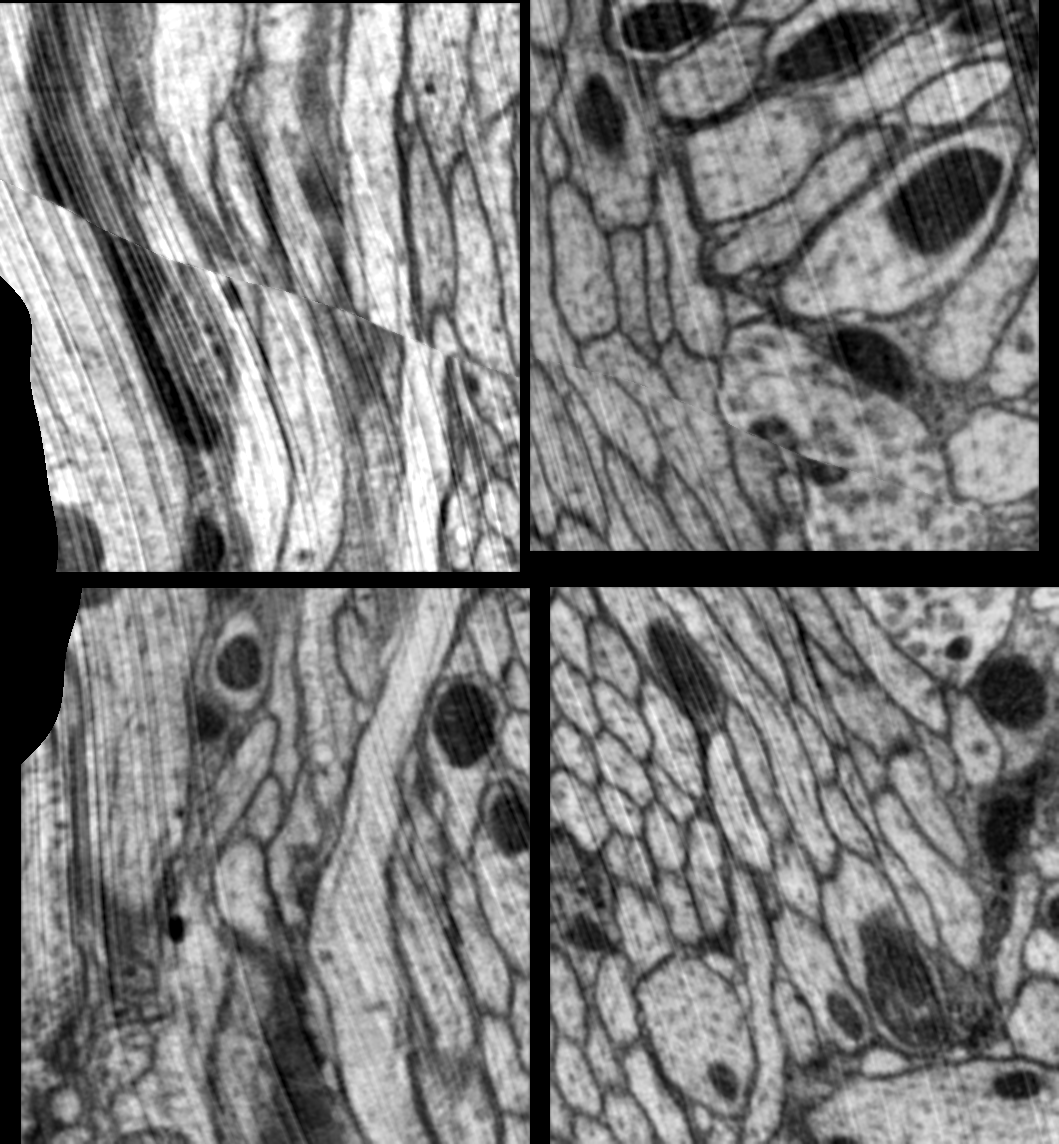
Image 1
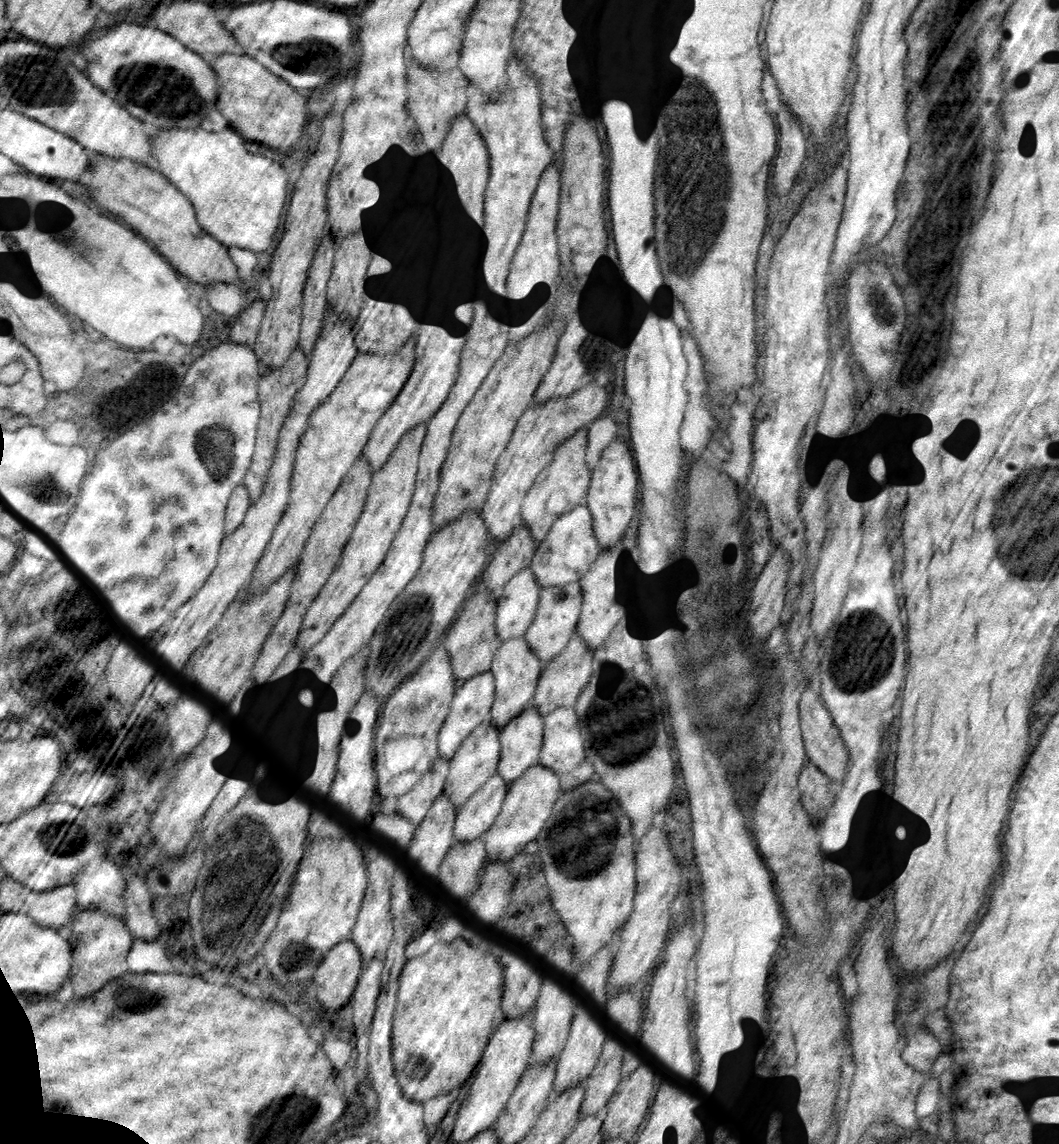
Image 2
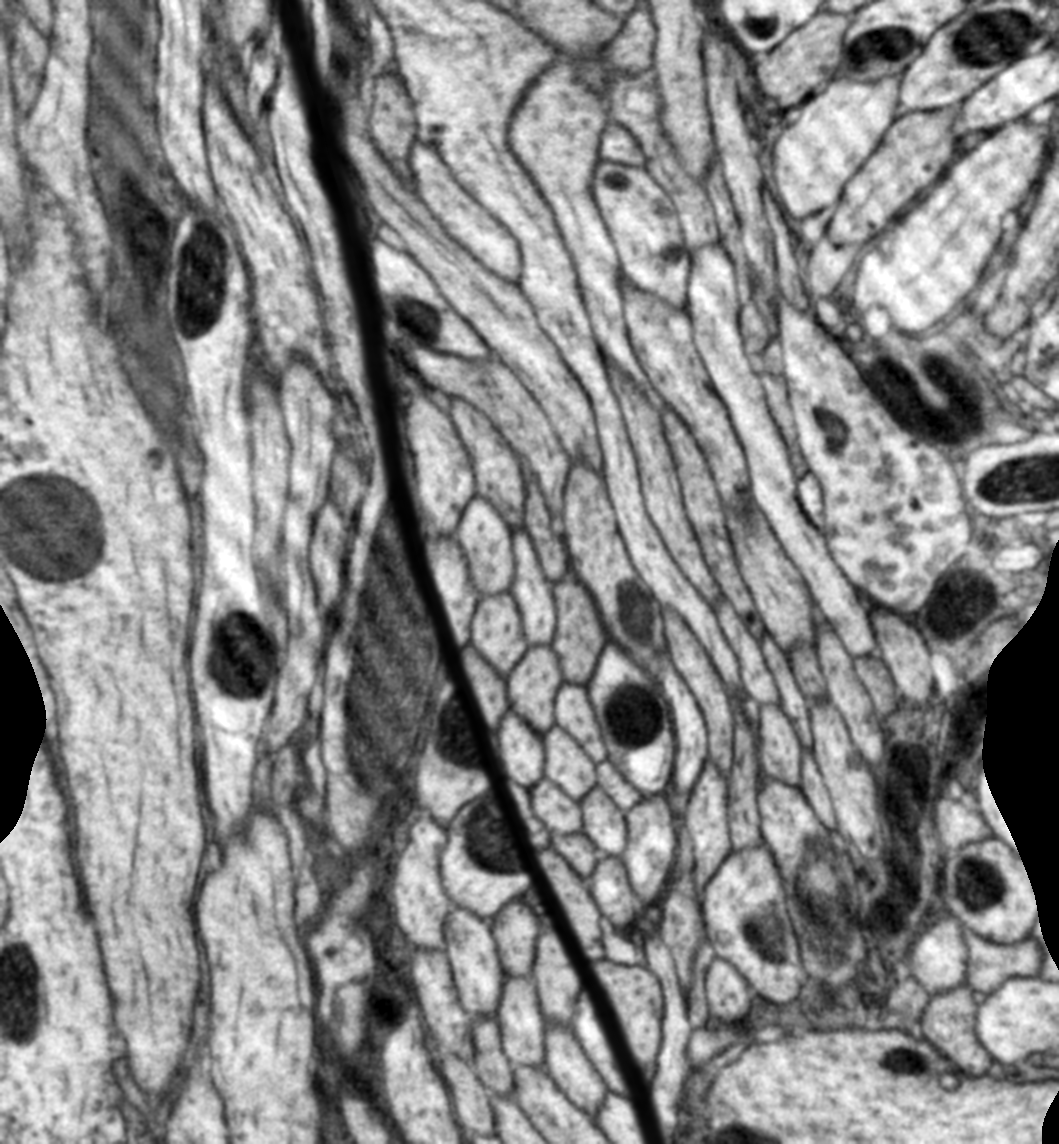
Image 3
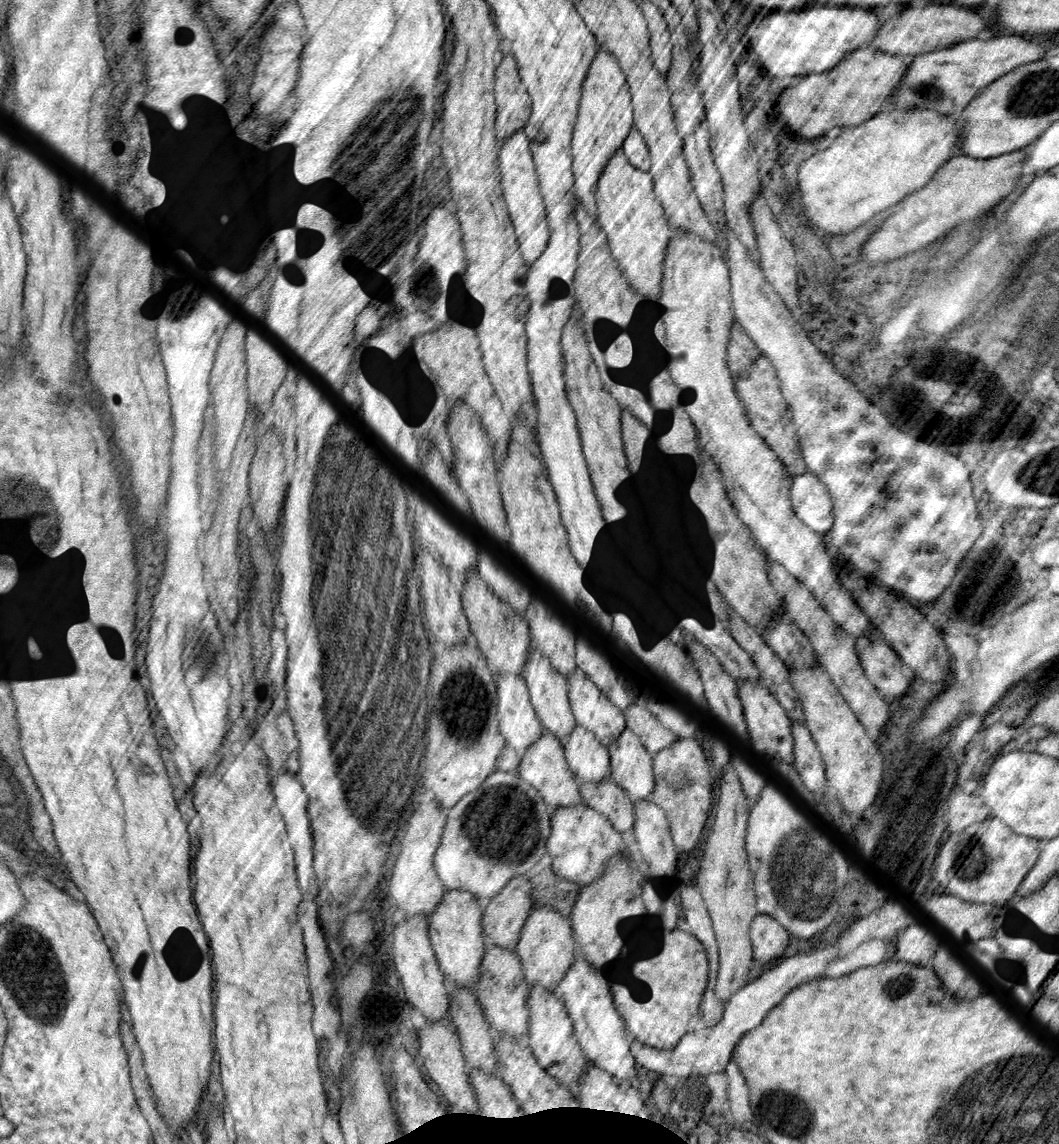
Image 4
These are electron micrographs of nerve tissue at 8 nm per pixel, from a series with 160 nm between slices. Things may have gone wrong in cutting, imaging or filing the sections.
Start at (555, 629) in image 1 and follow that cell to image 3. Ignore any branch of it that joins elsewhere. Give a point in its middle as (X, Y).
(533, 594)

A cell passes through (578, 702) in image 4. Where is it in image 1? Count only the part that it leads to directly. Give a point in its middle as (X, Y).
(619, 768)

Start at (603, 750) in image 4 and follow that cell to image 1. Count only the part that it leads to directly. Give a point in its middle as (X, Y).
(626, 816)

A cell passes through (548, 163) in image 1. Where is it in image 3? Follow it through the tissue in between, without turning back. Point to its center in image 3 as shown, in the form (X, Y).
(618, 148)

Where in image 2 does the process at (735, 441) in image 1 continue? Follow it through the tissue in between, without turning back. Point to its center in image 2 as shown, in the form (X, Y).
(276, 389)

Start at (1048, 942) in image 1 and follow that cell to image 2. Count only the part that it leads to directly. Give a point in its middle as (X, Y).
(100, 887)

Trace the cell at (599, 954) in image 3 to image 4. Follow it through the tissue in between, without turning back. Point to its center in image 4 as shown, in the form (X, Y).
(582, 845)

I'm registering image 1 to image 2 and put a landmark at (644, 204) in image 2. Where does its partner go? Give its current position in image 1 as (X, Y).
(366, 170)

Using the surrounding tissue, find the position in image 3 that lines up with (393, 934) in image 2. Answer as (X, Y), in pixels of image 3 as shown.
(677, 961)

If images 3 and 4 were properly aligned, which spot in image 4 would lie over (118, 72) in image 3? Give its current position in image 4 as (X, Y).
(55, 131)

